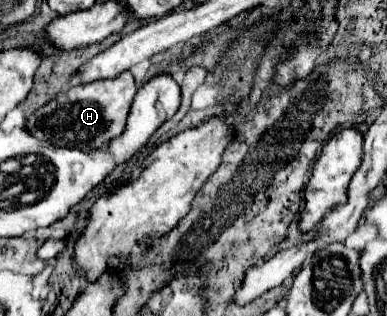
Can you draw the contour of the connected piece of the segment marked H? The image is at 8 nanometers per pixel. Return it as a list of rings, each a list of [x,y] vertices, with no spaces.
[[[122,71],[118,77],[92,81],[80,87],[70,87],[68,91],[56,95],[46,105],[36,109],[28,121],[26,131],[38,139],[56,143],[56,147],[70,147],[70,149],[102,149],[110,143],[110,139],[118,137],[124,131],[126,117],[136,95],[138,87],[130,71]]]

